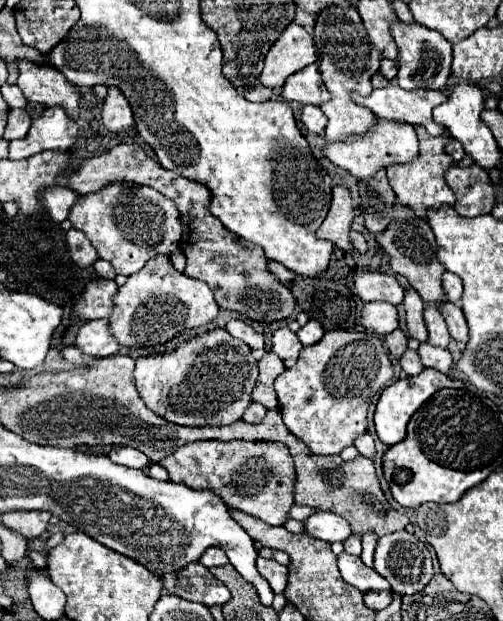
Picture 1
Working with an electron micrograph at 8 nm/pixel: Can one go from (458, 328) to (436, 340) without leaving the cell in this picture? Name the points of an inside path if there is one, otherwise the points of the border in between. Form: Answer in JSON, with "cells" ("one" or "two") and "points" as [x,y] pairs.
{"cells":"two","points":[[435,304],[436,307],[439,309],[441,316],[443,316],[443,318],[445,319],[445,322],[448,326],[449,334],[452,336],[453,340]]}

